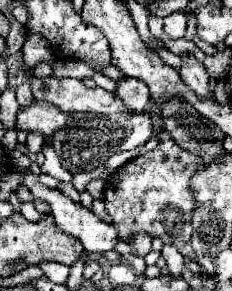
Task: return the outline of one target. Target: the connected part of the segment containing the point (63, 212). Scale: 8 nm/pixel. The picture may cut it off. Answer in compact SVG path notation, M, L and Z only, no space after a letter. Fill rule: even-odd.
M30 171L24 173L24 181L22 181L22 183L28 185L28 189L30 189L30 193L32 193L34 197L44 199L44 201L48 201L48 203L52 205L52 215L54 215L54 219L56 219L56 225L58 225L62 231L70 231L70 235L74 235L76 239L80 239L86 251L90 251L90 253L94 253L94 255L102 255L102 253L112 251L112 249L116 247L116 243L118 243L118 233L116 233L114 225L104 223L104 221L98 219L92 211L88 211L86 207L82 207L82 205L74 203L72 199L68 199L62 191L44 187L44 185L38 181L38 177L32 175Z

